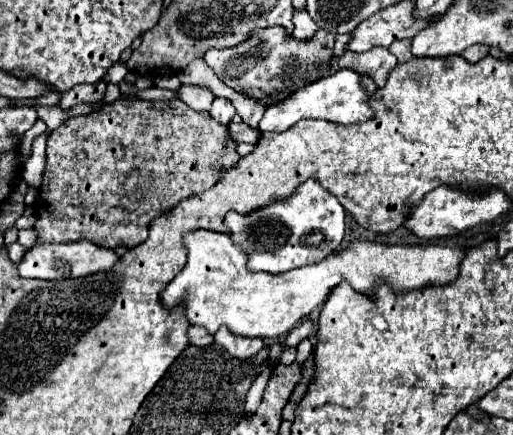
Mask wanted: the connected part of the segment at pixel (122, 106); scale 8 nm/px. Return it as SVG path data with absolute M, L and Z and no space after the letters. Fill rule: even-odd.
M117 99L111 103L111 113L95 109L89 115L71 117L47 137L47 165L43 185L35 201L35 245L89 239L109 249L119 245L131 249L145 241L153 219L165 215L183 199L209 189L217 181L219 171L223 167L233 167L237 161L239 155L235 151L235 141L229 137L227 127L213 121L207 111L191 109L181 99L171 103ZM131 171L137 171L139 177L129 177Z

